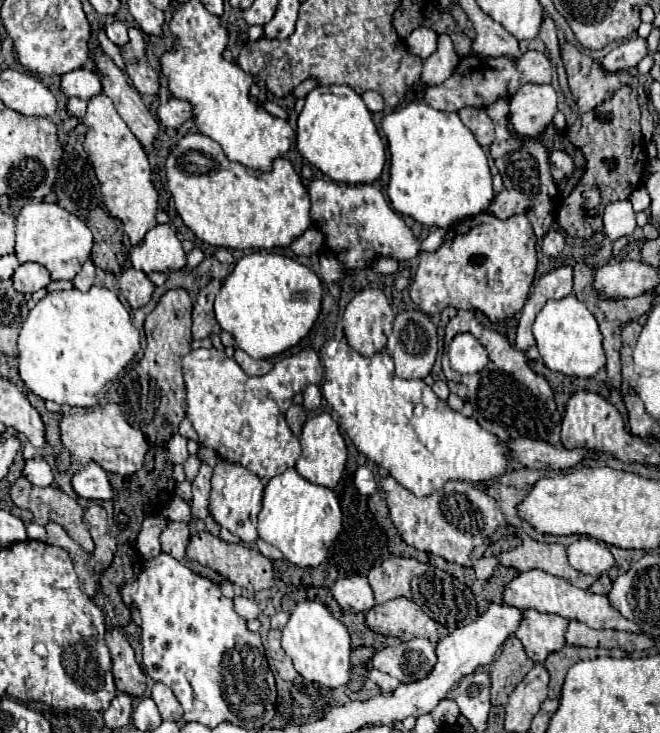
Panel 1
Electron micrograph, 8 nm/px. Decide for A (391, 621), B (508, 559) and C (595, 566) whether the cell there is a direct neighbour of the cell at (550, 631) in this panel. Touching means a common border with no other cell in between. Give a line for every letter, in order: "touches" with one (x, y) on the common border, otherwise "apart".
A: apart
B: apart
C: apart

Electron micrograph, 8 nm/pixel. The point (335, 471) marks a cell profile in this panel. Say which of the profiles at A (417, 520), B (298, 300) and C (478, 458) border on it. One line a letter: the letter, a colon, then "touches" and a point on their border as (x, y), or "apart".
A: apart
B: apart
C: touches (338, 426)

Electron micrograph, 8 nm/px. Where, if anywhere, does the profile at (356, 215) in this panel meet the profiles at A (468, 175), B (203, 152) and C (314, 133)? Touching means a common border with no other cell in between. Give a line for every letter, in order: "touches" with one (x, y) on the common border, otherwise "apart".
A: touches (392, 206)
B: touches (310, 206)
C: touches (343, 182)

